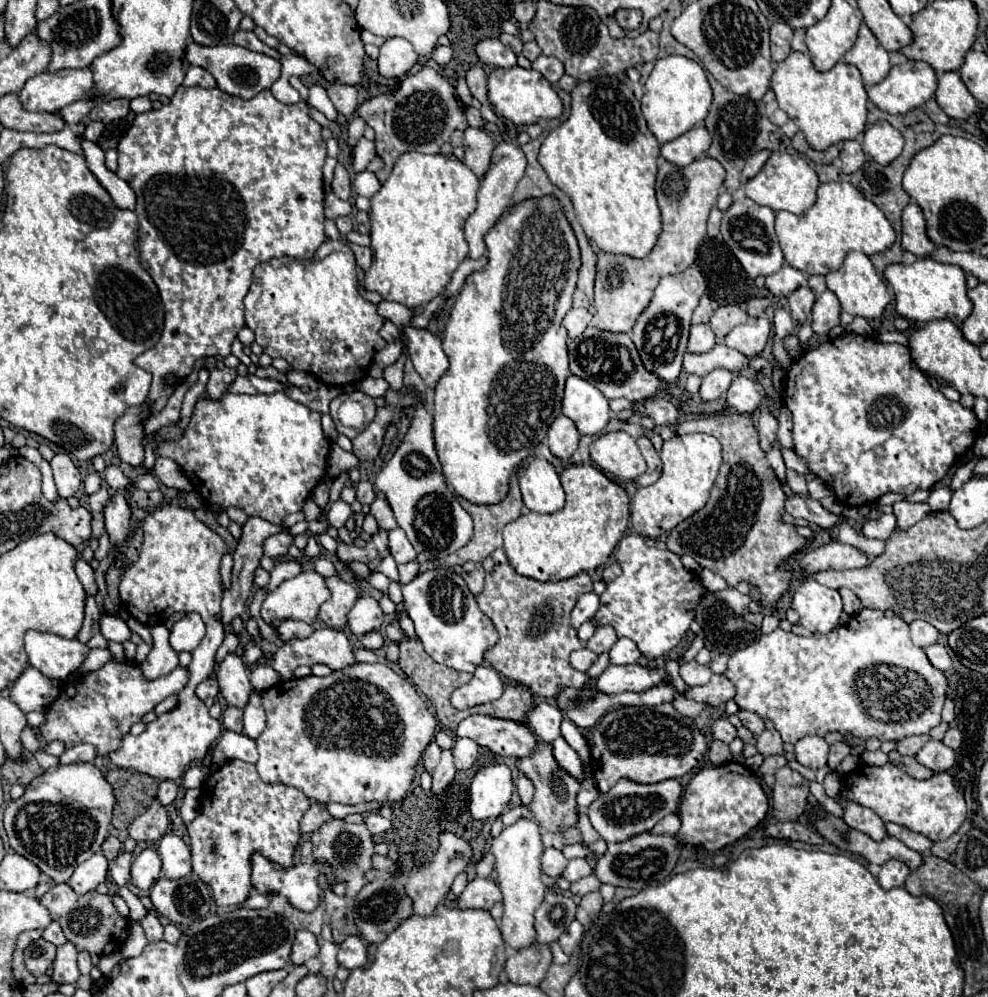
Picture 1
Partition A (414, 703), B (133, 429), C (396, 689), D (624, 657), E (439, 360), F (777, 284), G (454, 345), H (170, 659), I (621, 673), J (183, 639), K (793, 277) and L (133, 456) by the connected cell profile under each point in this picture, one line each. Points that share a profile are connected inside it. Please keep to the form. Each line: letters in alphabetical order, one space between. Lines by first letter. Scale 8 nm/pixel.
A C
B L
D
E
F K
G
H
I
J

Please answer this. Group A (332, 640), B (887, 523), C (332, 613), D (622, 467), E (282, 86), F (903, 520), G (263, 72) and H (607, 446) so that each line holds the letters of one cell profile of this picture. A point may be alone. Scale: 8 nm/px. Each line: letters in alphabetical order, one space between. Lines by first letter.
A
B
C
D H
E
F
G

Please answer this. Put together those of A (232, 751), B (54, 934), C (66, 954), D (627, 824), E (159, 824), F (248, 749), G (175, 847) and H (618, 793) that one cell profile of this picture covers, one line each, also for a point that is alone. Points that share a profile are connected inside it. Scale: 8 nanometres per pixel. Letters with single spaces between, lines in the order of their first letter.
A F
B
C
D H
E
G

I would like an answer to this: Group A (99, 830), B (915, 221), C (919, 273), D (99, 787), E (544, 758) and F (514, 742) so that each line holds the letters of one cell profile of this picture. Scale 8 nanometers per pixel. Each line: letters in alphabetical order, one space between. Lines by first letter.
A D
B
C
E
F

